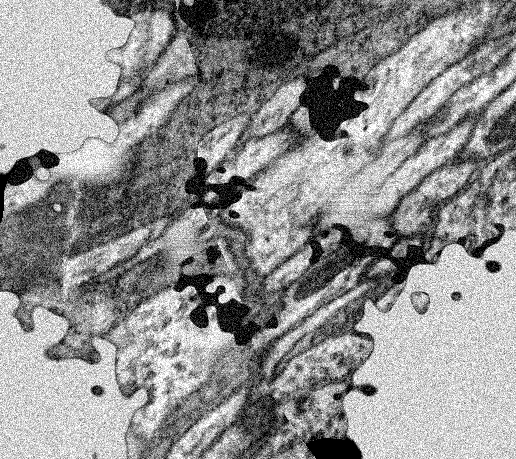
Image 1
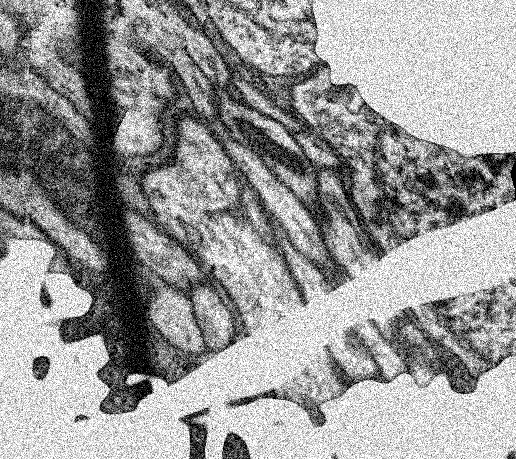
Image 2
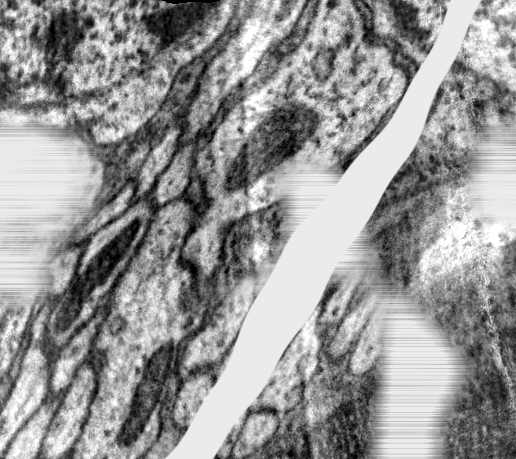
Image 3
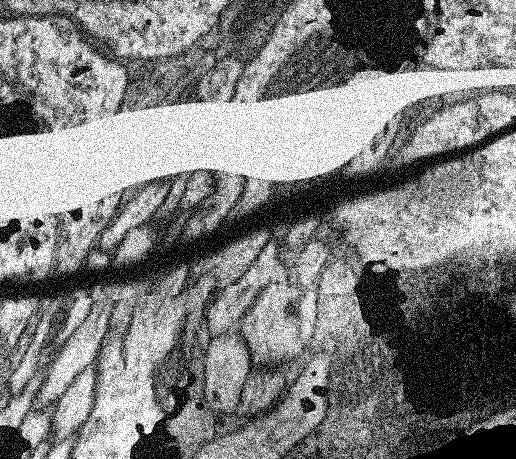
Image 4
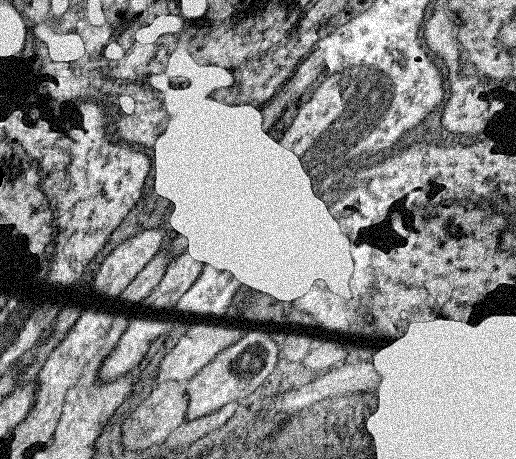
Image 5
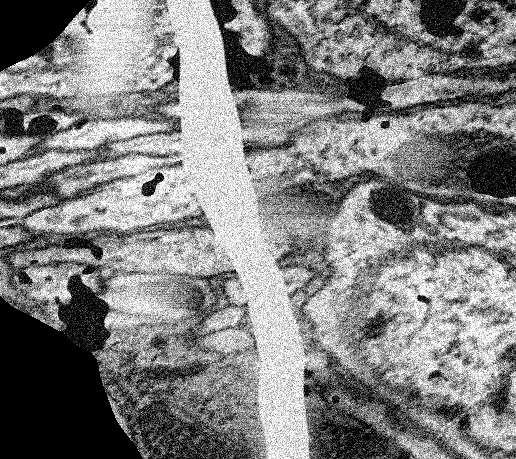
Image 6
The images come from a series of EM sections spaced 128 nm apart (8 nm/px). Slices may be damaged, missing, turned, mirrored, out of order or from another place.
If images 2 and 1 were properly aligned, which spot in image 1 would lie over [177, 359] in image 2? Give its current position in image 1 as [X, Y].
[326, 26]

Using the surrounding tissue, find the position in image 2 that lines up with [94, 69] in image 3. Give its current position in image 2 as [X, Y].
[303, 25]

